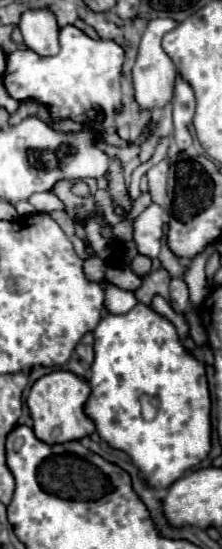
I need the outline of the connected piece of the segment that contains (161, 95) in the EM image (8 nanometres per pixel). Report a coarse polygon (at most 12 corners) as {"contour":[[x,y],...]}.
{"contour":[[151,20],[141,38],[133,86],[139,110],[173,100],[177,68],[161,38],[177,22]]}

